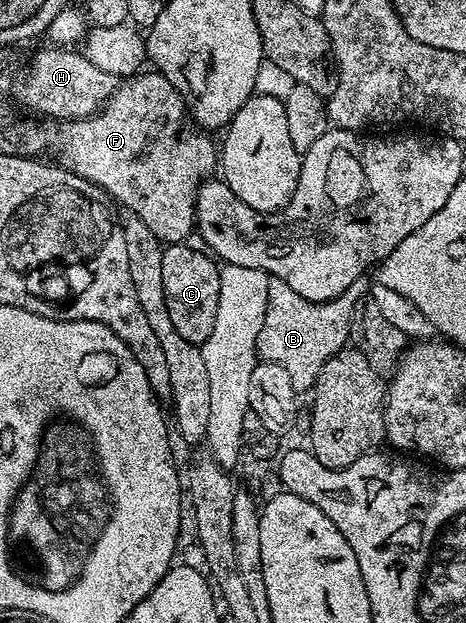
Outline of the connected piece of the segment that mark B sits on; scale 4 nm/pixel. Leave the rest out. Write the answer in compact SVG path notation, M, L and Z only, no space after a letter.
M366 276L353 279L353 283L349 283L341 295L328 301L310 301L301 299L301 295L297 295L297 291L293 291L281 279L271 277L267 283L265 319L257 335L255 352L258 360L285 367L295 394L310 394L323 364L348 344L353 311L357 303L368 296L367 280Z

